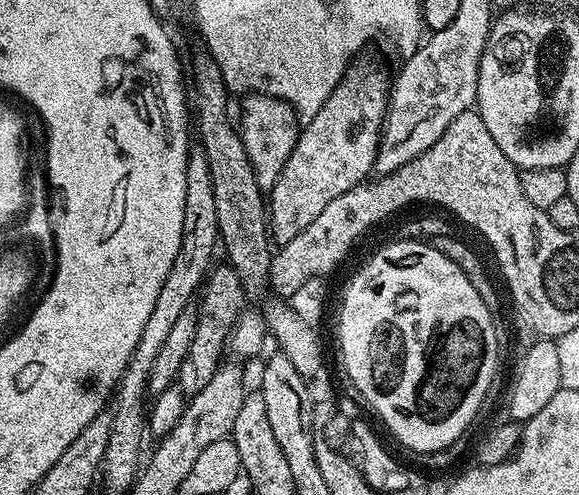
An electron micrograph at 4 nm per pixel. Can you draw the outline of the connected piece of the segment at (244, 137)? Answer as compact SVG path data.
M248 94L243 100L244 113L241 114L240 120L238 118L241 140L245 144L258 186L263 190L271 190L278 182L279 175L295 148L302 124L295 110L285 100L279 100L276 96Z

